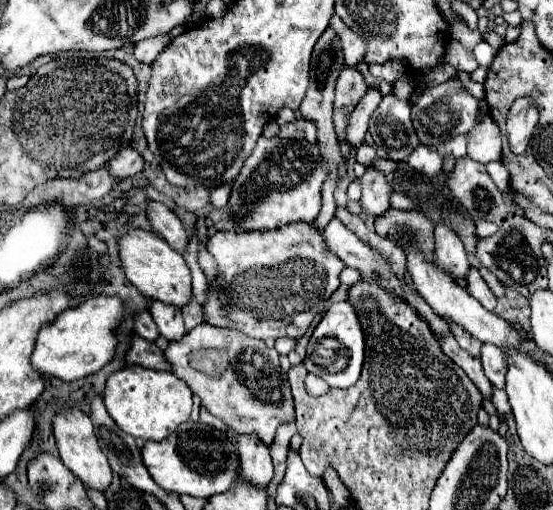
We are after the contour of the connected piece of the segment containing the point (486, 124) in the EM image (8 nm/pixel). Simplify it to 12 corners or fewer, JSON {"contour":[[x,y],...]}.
{"contour":[[490,118],[468,132],[468,158],[502,158],[502,136]]}

